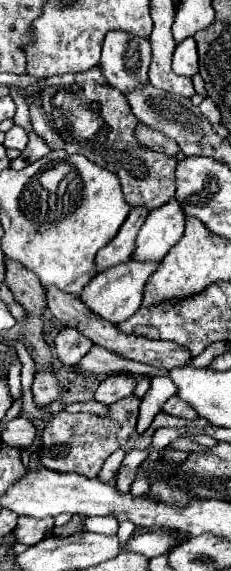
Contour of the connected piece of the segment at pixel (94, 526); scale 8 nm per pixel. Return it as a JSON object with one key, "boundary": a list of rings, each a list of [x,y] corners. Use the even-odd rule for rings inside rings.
{"boundary":[[[105,516],[105,518],[87,518],[83,522],[83,526],[91,532],[97,532],[97,534],[107,534],[107,536],[115,536],[117,534],[117,528],[119,528],[119,522],[113,520],[113,516]]]}

